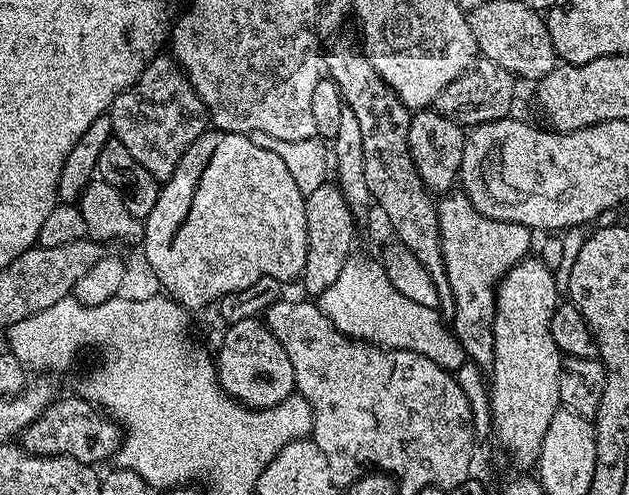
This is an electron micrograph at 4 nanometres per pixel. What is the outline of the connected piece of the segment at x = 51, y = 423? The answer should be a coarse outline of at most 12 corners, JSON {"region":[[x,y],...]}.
{"region":[[83,396],[53,400],[20,434],[35,457],[93,467],[120,426]]}

